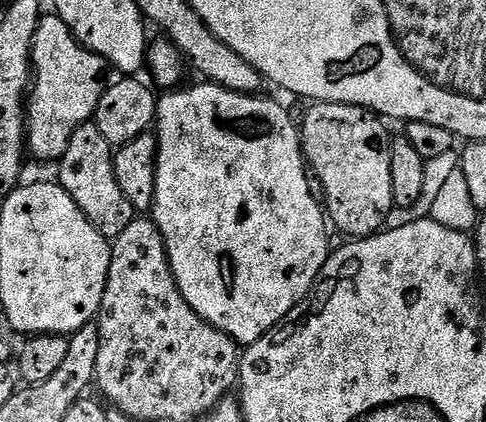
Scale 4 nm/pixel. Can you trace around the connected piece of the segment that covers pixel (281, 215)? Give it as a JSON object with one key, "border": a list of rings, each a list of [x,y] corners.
{"border":[[[198,81],[195,87],[179,86],[165,92],[166,96],[158,99],[156,116],[156,138],[158,140],[158,160],[156,161],[156,193],[152,218],[158,226],[162,240],[168,253],[170,268],[174,274],[176,285],[192,305],[192,309],[201,319],[208,321],[216,329],[220,329],[228,337],[232,337],[239,345],[249,345],[260,341],[264,333],[278,326],[300,301],[304,301],[314,283],[318,280],[320,269],[324,269],[326,259],[330,256],[332,244],[326,236],[328,219],[324,214],[323,204],[312,193],[308,193],[308,164],[302,153],[302,137],[299,124],[274,99],[265,99],[265,94],[245,95],[232,89],[224,89],[209,81]]]}

